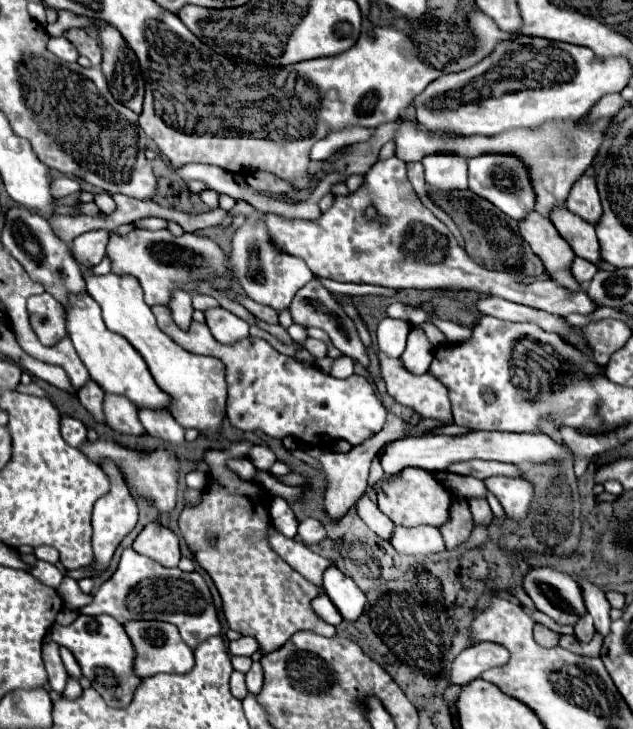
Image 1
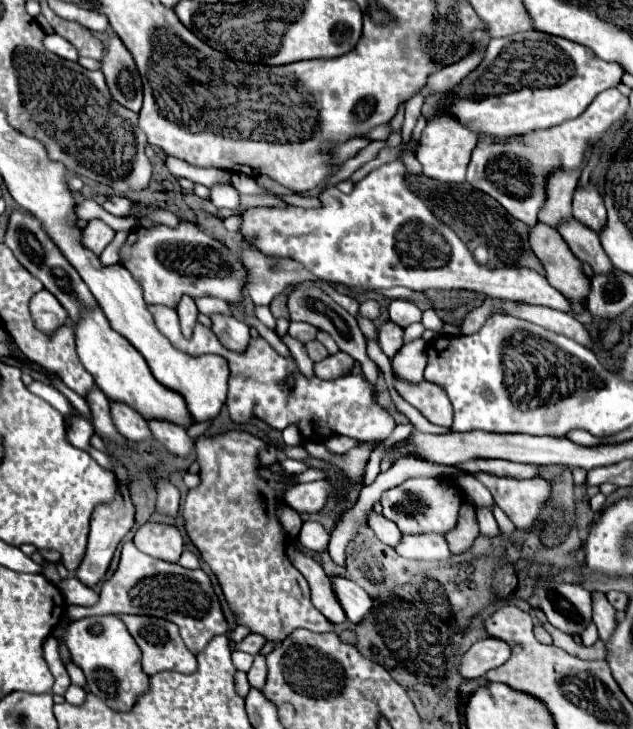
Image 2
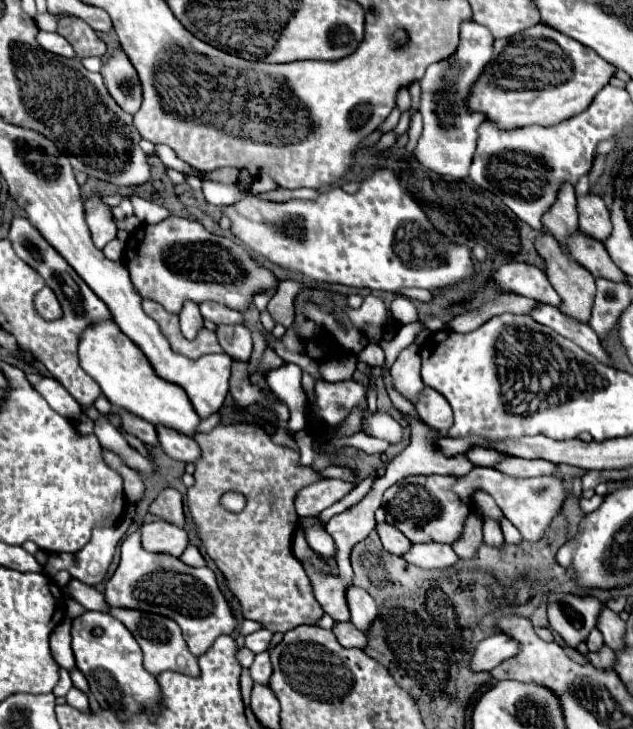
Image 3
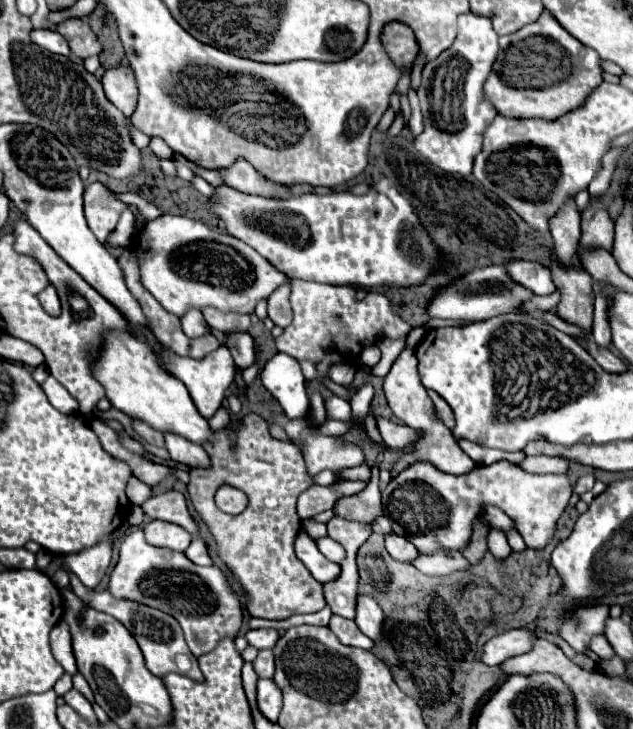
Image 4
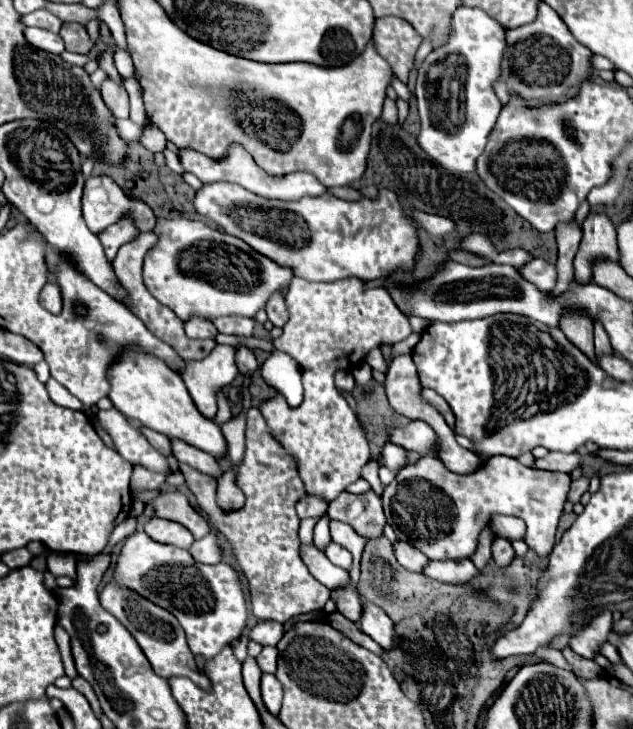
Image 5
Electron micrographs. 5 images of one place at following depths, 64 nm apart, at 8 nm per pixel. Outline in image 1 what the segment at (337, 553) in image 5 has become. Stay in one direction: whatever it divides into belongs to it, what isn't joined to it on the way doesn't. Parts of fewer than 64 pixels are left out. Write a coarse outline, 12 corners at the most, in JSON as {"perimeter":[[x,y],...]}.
{"perimeter":[[316,518],[300,522],[304,544],[318,544],[326,538],[326,530]]}

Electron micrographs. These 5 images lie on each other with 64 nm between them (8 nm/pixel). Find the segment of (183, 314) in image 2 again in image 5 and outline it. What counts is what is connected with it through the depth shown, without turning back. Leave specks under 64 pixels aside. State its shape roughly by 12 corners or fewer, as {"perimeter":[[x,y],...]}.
{"perimeter":[[190,316],[184,330],[190,338],[216,338],[214,324],[202,316]]}

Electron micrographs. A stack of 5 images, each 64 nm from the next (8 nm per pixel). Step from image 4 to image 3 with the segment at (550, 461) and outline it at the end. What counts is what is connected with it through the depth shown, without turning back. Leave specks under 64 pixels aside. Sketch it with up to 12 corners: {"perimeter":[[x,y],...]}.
{"perimeter":[[506,458],[492,468],[518,478],[550,476],[556,464]]}

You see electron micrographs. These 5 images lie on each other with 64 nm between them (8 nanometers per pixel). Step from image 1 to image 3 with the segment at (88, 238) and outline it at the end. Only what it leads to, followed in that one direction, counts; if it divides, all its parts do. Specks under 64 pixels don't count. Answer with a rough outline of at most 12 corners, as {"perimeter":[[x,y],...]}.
{"perimeter":[[98,196],[86,204],[92,242],[102,250],[116,238],[112,212]]}

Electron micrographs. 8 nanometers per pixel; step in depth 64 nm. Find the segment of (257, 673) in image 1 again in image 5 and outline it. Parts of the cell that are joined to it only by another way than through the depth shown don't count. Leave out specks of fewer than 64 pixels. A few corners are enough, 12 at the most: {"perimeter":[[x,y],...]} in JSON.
{"perimeter":[[274,646],[262,648],[256,658],[262,672],[276,672],[276,658]]}

